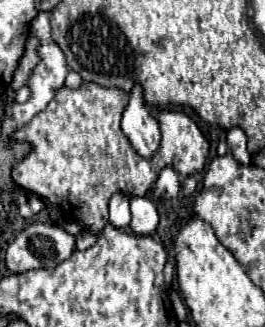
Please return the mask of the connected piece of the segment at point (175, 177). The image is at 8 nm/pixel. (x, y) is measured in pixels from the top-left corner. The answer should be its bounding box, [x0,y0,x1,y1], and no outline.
[155,166,181,198]

